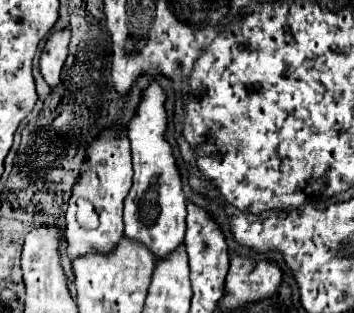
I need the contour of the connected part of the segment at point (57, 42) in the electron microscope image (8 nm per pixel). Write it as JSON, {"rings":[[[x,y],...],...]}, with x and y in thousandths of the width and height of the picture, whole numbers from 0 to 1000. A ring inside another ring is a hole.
{"rings":[[[195,83],[167,96],[167,102],[150,102],[150,109],[138,109],[127,153],[116,166],[116,236],[144,281],[155,281],[172,256],[167,243],[172,243],[172,217],[178,217],[184,185],[189,185],[195,121],[201,121]]]}

